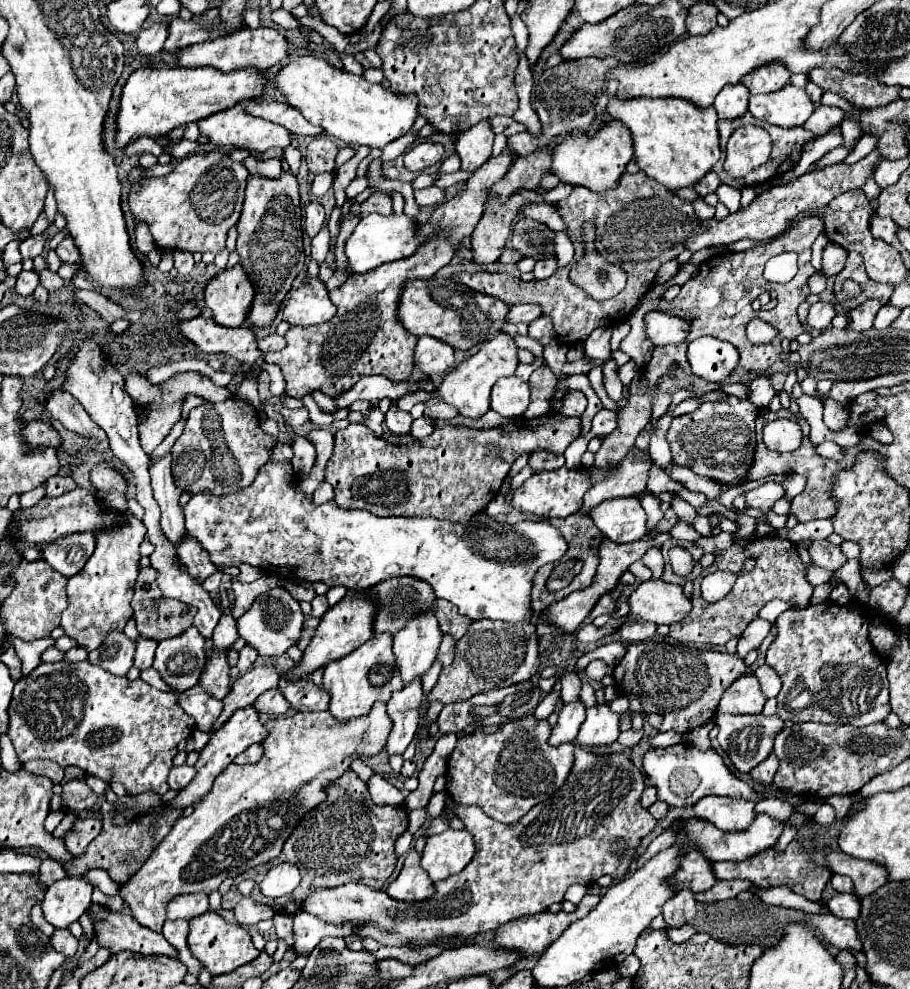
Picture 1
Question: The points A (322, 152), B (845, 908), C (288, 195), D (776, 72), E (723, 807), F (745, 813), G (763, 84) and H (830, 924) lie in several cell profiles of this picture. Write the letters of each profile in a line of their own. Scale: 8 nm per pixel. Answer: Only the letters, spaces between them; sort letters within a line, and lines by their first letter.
A
B
C
D G
E F
H

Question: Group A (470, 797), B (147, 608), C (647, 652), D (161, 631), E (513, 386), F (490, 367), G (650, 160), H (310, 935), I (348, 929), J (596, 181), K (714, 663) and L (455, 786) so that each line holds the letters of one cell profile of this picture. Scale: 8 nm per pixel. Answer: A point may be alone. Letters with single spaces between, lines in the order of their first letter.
A L
B D
C K
E
F
G
H I
J

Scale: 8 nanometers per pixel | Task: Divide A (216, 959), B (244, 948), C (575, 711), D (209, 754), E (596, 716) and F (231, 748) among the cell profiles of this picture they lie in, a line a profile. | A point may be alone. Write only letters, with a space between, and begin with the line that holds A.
A B
C
D F
E

